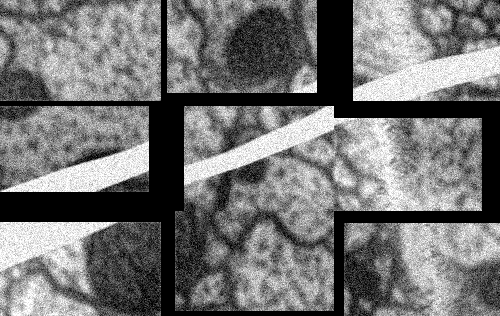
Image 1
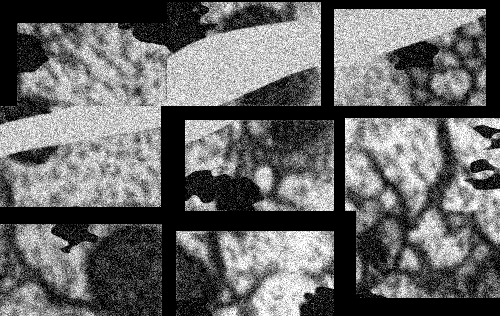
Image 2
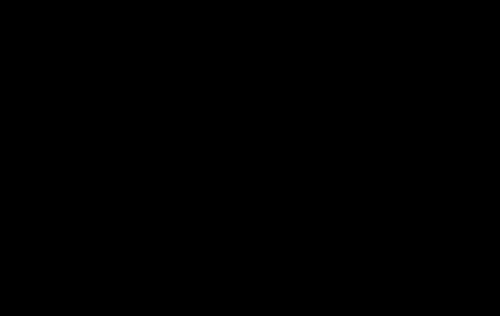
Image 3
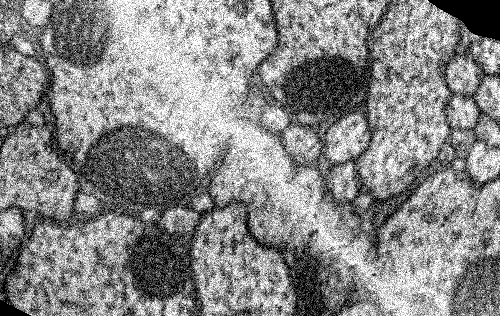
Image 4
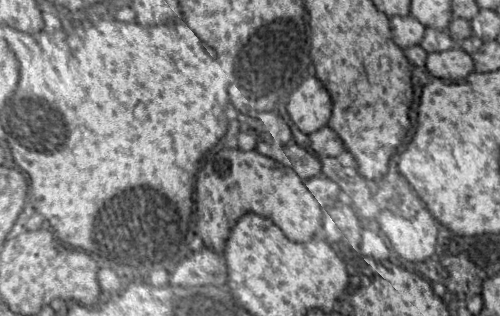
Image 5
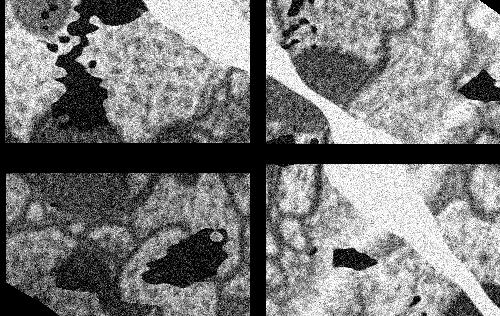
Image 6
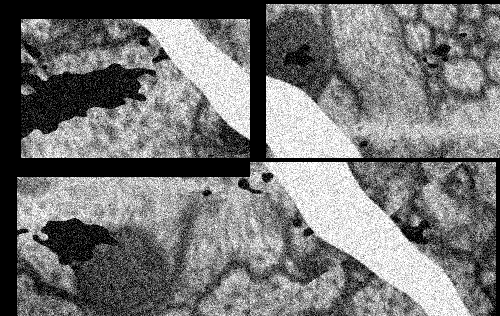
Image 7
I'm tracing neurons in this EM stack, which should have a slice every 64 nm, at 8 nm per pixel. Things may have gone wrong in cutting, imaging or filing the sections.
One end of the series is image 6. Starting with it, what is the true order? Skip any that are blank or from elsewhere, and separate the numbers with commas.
6, 5, 2, 7, 1, 4

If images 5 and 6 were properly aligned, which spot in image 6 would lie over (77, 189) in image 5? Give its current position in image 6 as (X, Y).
(34, 81)

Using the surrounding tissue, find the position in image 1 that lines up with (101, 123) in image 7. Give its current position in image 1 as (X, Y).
(120, 67)

